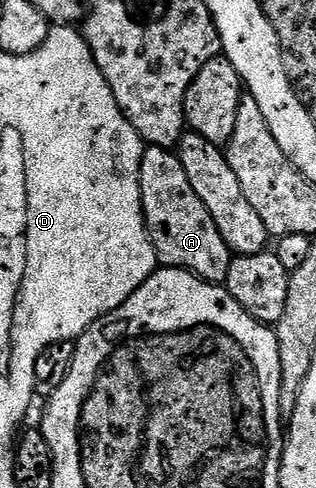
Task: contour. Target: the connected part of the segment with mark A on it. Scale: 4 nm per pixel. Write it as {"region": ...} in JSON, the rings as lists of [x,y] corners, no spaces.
{"region":[[[145,147],[140,167],[140,189],[144,221],[148,227],[148,237],[152,239],[156,251],[157,261],[166,268],[183,268],[185,272],[193,272],[201,280],[207,280],[209,284],[223,285],[228,279],[234,253],[226,246],[226,242],[222,242],[222,234],[218,234],[218,226],[214,226],[210,210],[206,210],[202,198],[194,194],[194,186],[190,186],[190,178],[186,178],[186,170],[173,149]]]}

